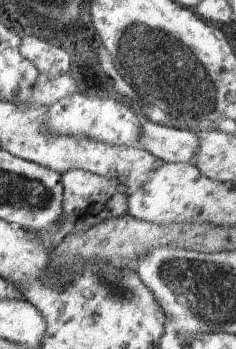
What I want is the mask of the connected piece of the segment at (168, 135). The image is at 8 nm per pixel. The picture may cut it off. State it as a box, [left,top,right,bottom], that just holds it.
[140,120,199,163]

